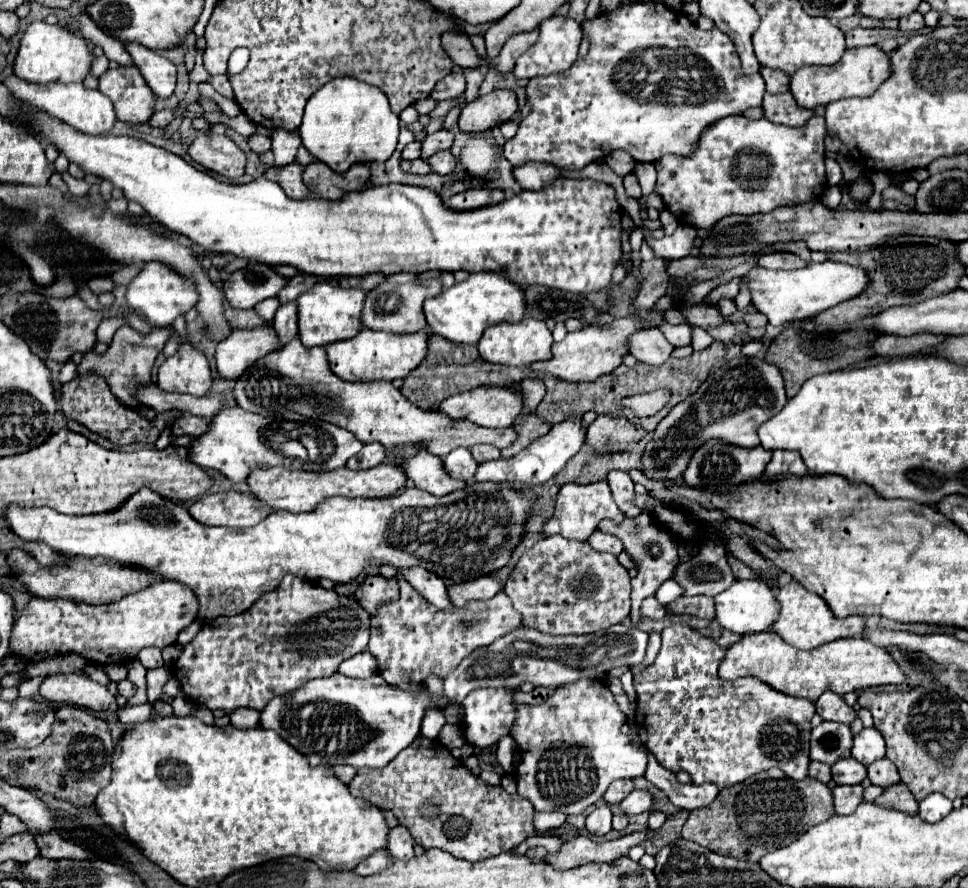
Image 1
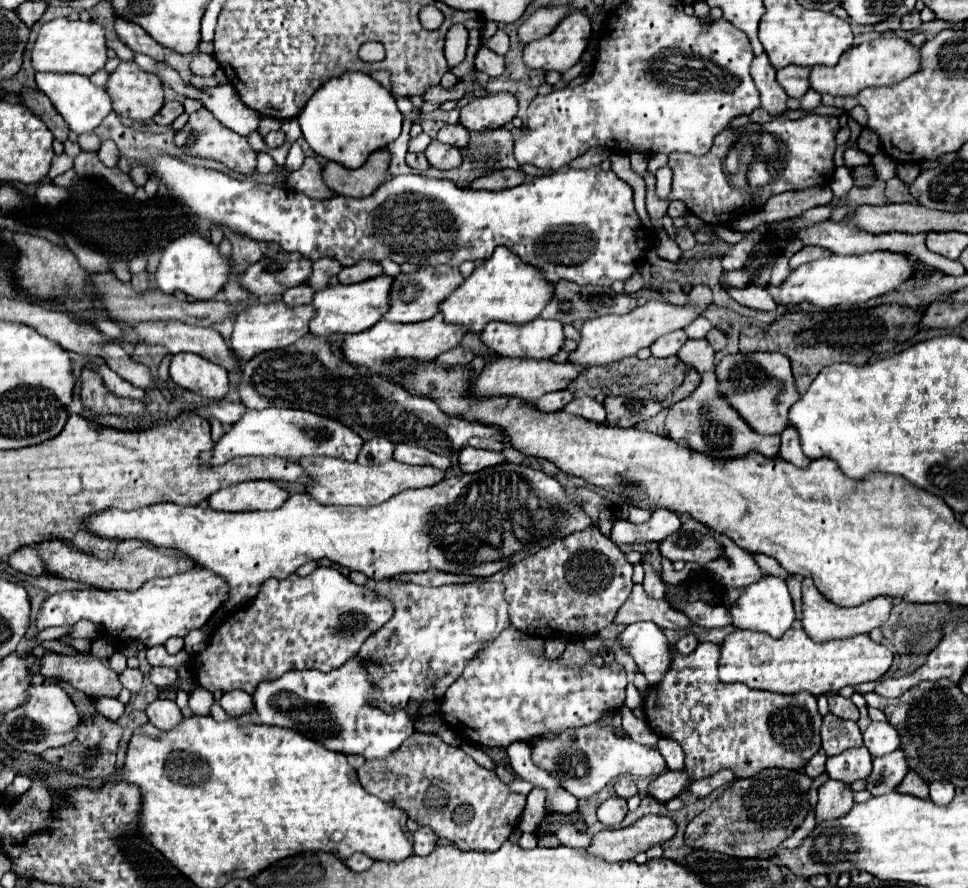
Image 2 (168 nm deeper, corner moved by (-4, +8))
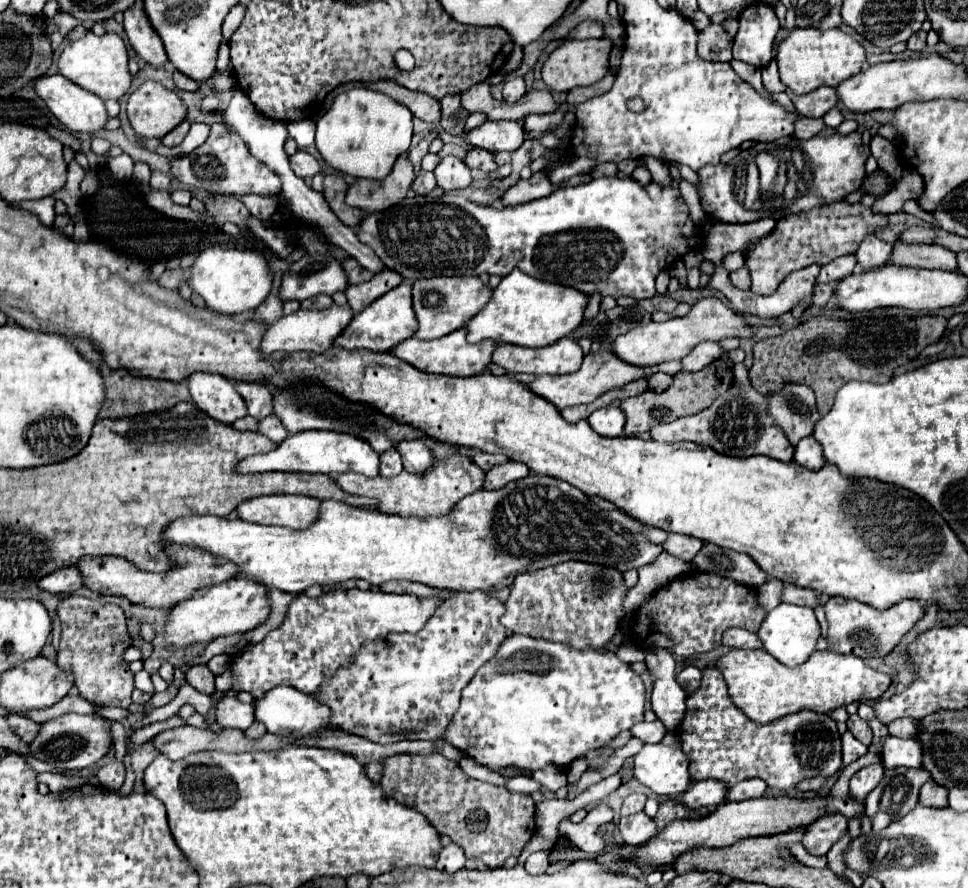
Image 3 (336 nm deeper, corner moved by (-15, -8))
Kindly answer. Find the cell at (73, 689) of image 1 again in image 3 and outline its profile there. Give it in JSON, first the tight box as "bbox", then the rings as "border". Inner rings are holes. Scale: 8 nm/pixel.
{"bbox":[57,596,133,708],"border":[[[67,596],[59,604],[59,618],[61,618],[63,634],[61,634],[61,650],[57,652],[57,666],[63,672],[73,674],[75,686],[85,700],[91,700],[99,706],[129,708],[131,692],[133,692],[133,674],[129,672],[129,664],[121,660],[121,654],[129,648],[129,636],[125,634],[127,620],[125,620],[123,610],[115,606],[113,602],[97,602],[83,596]]]}

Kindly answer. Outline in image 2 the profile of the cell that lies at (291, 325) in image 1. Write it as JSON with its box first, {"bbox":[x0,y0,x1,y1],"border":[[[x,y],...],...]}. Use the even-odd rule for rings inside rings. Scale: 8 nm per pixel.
{"bbox":[284,284,316,304],"border":[[[300,284],[284,292],[284,302],[286,304],[310,304],[314,294],[316,294],[314,288],[308,288],[308,284]]]}

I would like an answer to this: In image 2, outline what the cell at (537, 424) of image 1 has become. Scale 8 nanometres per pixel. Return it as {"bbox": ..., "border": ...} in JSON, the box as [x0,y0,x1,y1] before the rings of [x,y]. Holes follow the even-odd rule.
{"bbox":[536,390,572,412],"border":[[[560,390],[560,392],[550,392],[546,396],[542,396],[538,402],[536,402],[536,408],[540,408],[542,412],[558,412],[562,410],[564,404],[572,402],[572,392],[566,392],[566,390]]]}

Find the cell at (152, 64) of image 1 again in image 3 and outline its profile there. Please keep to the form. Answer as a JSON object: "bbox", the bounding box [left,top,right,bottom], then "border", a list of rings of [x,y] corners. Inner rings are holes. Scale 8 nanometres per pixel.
{"bbox":[125,2,167,68],"border":[[[143,2],[135,4],[135,8],[129,8],[125,12],[125,34],[129,38],[129,44],[137,52],[137,56],[149,66],[161,68],[167,62],[163,42],[159,40],[157,32],[151,28],[143,12]]]}

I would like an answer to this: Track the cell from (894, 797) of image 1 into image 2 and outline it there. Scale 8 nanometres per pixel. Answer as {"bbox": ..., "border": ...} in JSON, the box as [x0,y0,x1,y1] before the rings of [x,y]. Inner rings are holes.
{"bbox":[896,772,928,798],"border":[[[908,772],[902,780],[902,784],[896,788],[898,792],[910,794],[910,796],[918,796],[918,798],[928,798],[928,782],[922,780],[916,772]]]}

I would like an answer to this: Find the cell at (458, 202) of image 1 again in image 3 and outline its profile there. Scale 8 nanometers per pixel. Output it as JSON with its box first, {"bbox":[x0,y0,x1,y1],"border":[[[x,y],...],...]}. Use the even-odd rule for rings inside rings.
{"bbox":[501,172,555,206],"border":[[[535,172],[529,180],[519,180],[515,186],[507,188],[505,194],[501,196],[505,206],[515,206],[515,204],[525,204],[537,198],[543,198],[547,194],[551,194],[555,188],[553,184],[547,180],[547,176],[543,176],[543,172]]]}

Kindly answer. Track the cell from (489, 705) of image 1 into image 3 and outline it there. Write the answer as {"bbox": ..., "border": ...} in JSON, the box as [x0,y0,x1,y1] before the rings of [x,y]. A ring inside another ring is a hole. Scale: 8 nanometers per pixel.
{"bbox":[443,634,645,772],"border":[[[513,634],[501,644],[493,660],[483,664],[467,688],[463,688],[461,706],[443,738],[493,772],[507,766],[533,772],[549,764],[567,766],[587,750],[609,744],[621,730],[633,728],[643,720],[643,704],[645,686],[639,674],[635,674],[629,664],[621,662],[615,652],[591,648],[575,650],[567,644]]]}

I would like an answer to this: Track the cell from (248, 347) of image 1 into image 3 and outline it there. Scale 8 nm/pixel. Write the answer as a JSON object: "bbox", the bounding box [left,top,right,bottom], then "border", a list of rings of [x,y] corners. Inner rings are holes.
{"bbox":[261,306,353,354],"border":[[[331,306],[325,310],[297,310],[289,316],[283,316],[269,324],[269,328],[263,334],[261,340],[261,352],[273,354],[273,352],[315,352],[321,354],[331,348],[333,336],[339,336],[339,332],[347,326],[347,320],[351,320],[353,310],[349,306]]]}

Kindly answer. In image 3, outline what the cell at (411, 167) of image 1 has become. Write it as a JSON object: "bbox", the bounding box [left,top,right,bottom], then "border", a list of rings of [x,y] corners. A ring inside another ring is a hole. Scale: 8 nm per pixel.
{"bbox":[413,170,437,194],"border":[[[421,170],[421,172],[417,174],[415,182],[413,182],[413,188],[415,188],[417,194],[429,194],[435,186],[437,186],[435,174],[433,174],[433,172],[425,172],[425,170]]]}

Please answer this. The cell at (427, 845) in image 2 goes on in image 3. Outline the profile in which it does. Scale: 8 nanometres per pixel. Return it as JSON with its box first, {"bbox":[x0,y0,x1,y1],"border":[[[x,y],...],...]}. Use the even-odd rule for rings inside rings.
{"bbox":[435,844,465,872],"border":[[[447,844],[441,848],[441,854],[437,858],[435,868],[441,872],[457,872],[459,868],[465,866],[465,854],[457,844]]]}

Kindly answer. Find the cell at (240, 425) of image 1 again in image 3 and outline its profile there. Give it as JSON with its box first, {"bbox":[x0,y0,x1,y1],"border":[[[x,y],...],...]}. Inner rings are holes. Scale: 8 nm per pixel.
{"bbox":[235,430,379,476],"border":[[[305,430],[297,434],[289,434],[283,442],[277,444],[275,450],[267,454],[255,454],[241,460],[235,468],[239,474],[257,474],[257,472],[309,472],[309,474],[341,474],[341,472],[357,472],[363,476],[379,474],[379,456],[367,448],[365,440],[355,436],[343,436],[341,432],[327,430]]]}

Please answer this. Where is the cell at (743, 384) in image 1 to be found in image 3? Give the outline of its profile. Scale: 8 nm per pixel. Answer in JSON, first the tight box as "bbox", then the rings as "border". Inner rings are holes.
{"bbox":[765,384,819,446],"border":[[[783,384],[777,392],[765,394],[767,414],[785,432],[787,440],[797,446],[797,442],[811,434],[811,428],[819,420],[815,408],[815,394],[807,386]]]}

